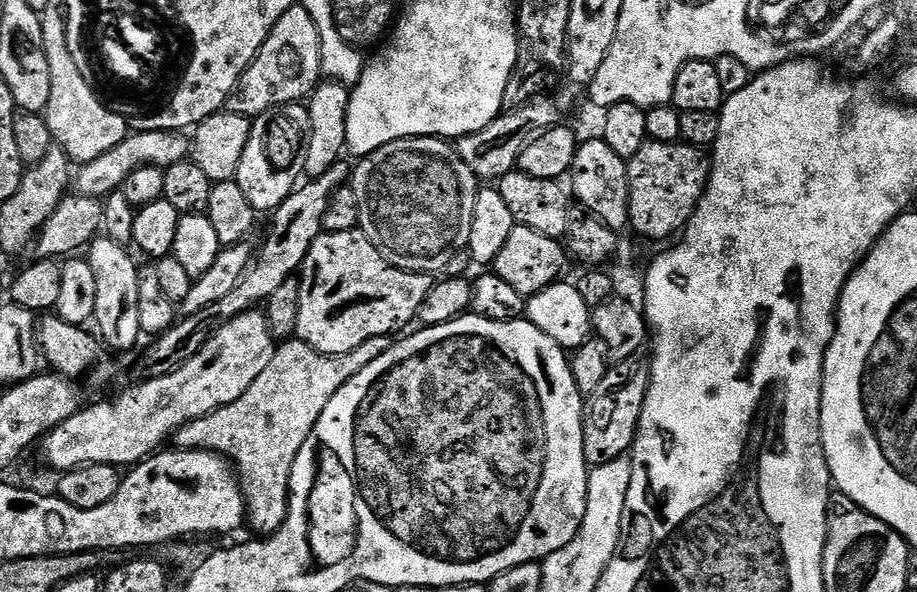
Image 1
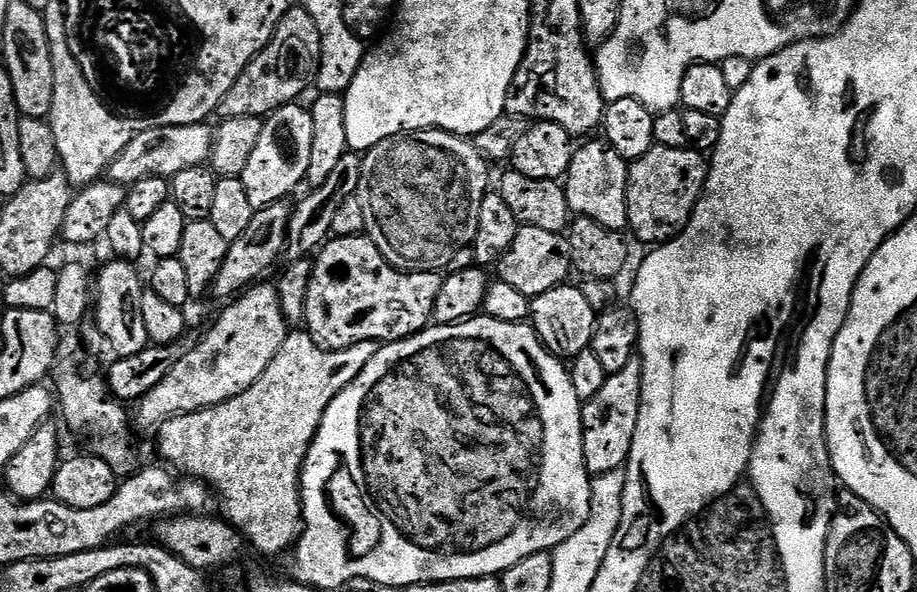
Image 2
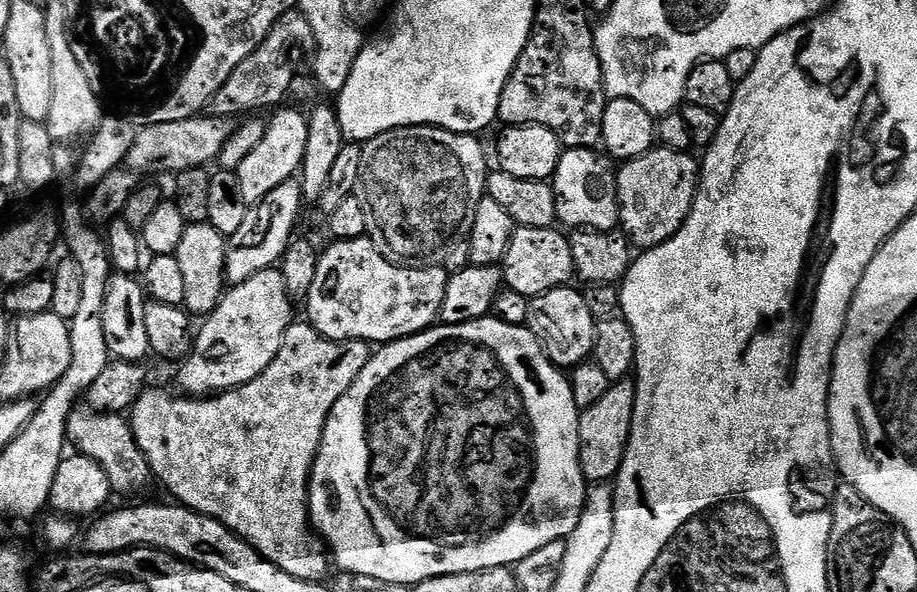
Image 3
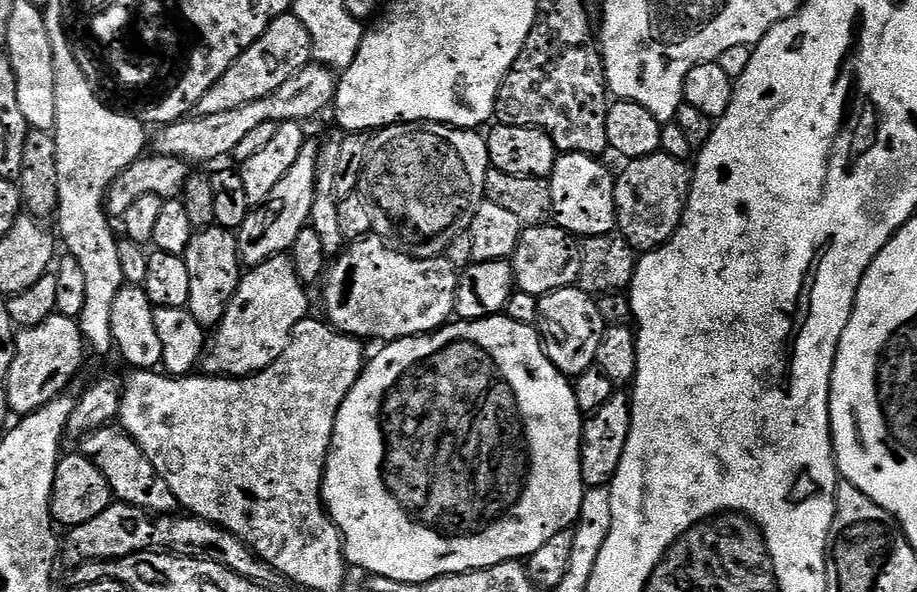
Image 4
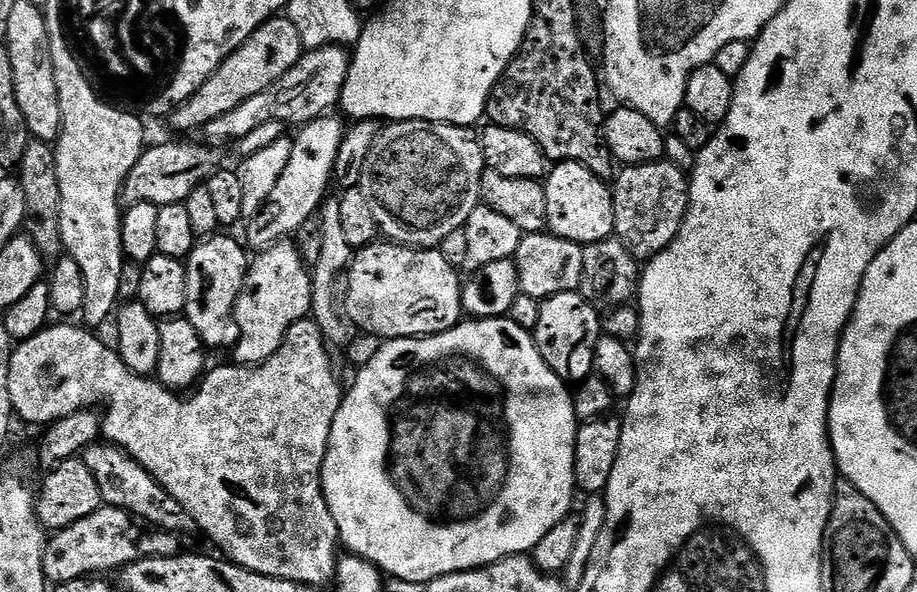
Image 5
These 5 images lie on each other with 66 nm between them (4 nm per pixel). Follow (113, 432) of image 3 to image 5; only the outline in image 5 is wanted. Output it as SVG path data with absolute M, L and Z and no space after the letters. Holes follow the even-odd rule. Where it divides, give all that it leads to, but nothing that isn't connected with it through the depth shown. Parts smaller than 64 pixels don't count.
M97 442L86 449L82 459L86 470L94 474L98 482L100 499L107 507L125 508L130 515L145 525L162 528L166 532L185 534L184 532L197 531L194 518L190 518L190 514L183 510L178 510L176 499L125 448L107 442Z

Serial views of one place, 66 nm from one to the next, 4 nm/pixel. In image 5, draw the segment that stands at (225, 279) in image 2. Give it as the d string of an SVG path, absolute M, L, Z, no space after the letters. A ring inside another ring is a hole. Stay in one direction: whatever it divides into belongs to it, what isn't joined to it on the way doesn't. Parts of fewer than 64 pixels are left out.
M332 114L319 116L303 125L297 131L300 133L295 133L290 150L290 163L286 165L282 178L278 178L278 186L274 186L270 198L260 209L259 216L253 216L247 221L246 244L249 249L263 250L295 237L302 222L313 219L319 213L320 205L329 195L328 184L330 188L334 180L336 159L346 131L346 124L343 124L345 121L335 120L334 117Z

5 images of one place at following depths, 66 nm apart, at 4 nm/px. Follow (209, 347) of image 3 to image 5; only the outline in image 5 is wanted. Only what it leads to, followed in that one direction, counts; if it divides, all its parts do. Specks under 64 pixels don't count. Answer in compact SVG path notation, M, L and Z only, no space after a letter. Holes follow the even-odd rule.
M281 242L275 244L274 246L263 249L257 256L260 257L258 257L257 260L255 257L248 265L248 277L242 286L242 294L238 294L238 302L236 303L236 325L240 331L240 337L234 346L234 353L236 352L235 363L240 366L255 366L257 364L264 364L268 361L268 359L284 345L284 336L290 330L290 326L294 326L294 322L305 319L312 310L312 274L309 265L305 264L304 259L300 257L300 252L296 248L295 243Z

